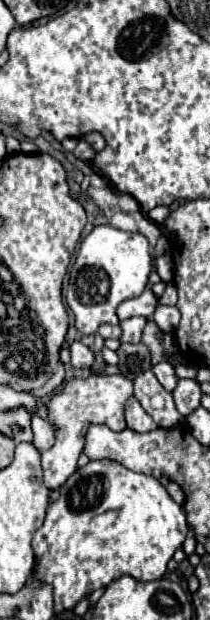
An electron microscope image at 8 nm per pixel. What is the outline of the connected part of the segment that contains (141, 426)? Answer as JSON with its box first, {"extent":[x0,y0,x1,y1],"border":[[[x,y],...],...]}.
{"extent":[125,397,159,433],"border":[[[129,397],[125,403],[125,419],[127,419],[127,425],[139,433],[153,431],[159,427],[135,397]]]}

